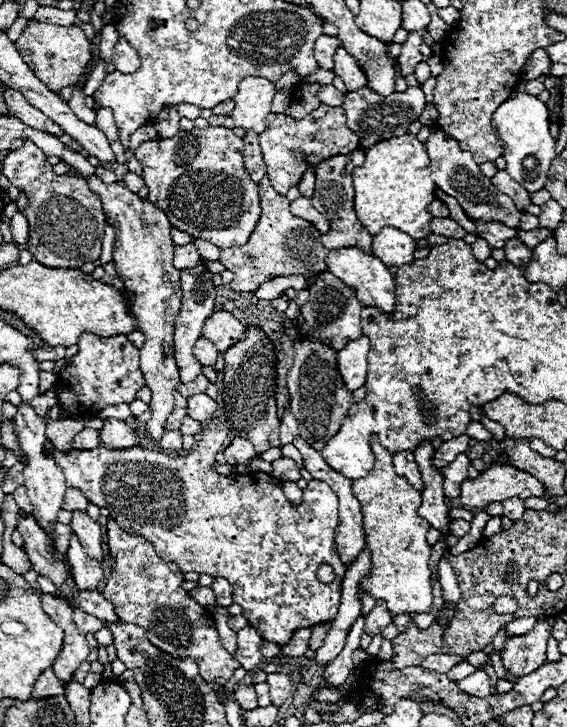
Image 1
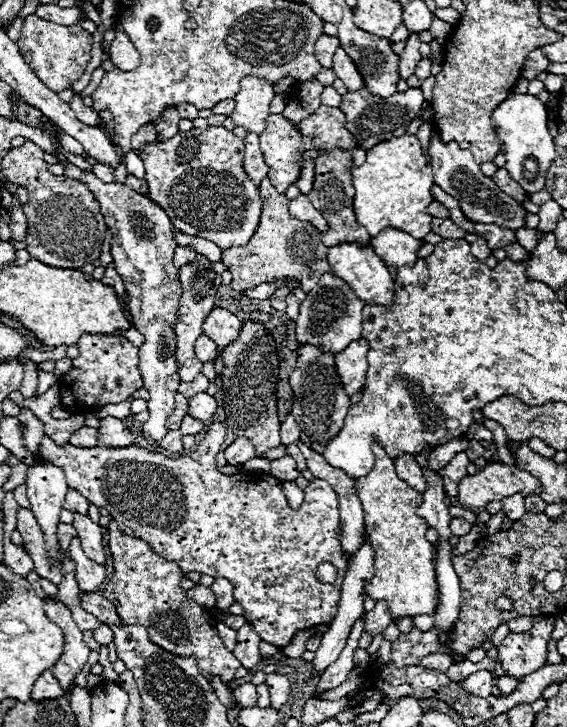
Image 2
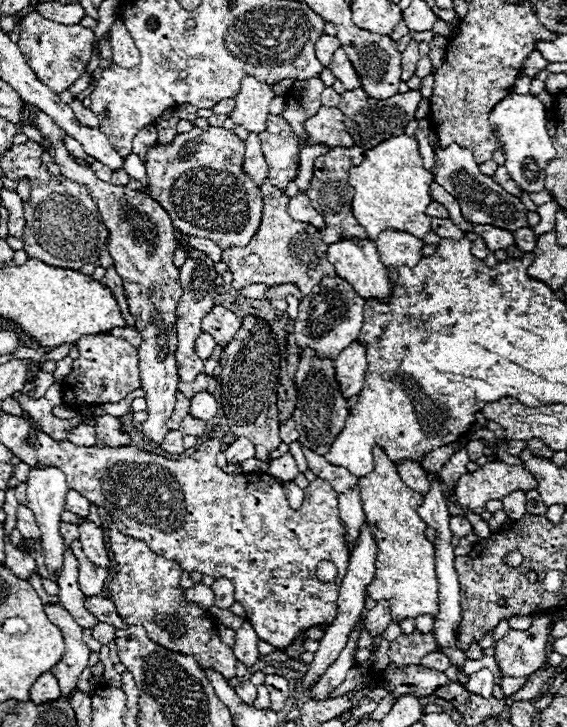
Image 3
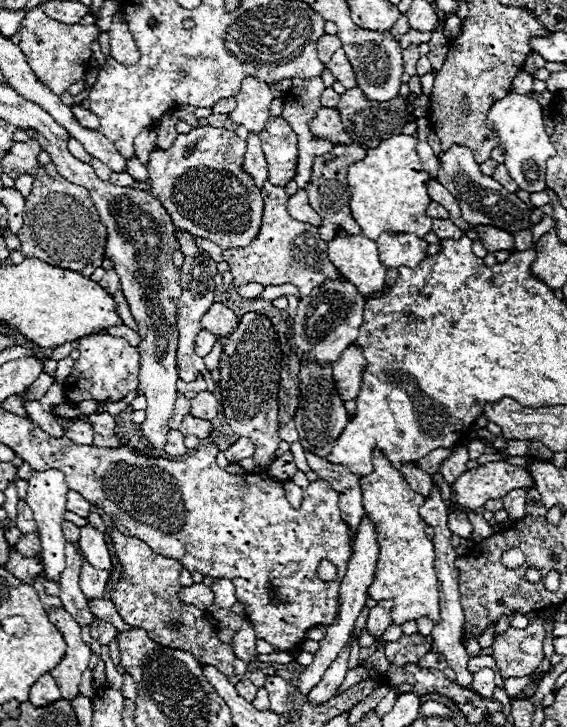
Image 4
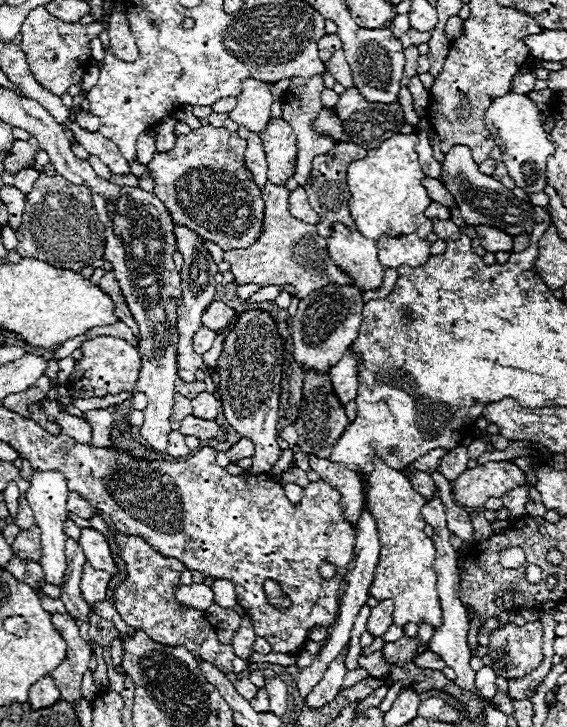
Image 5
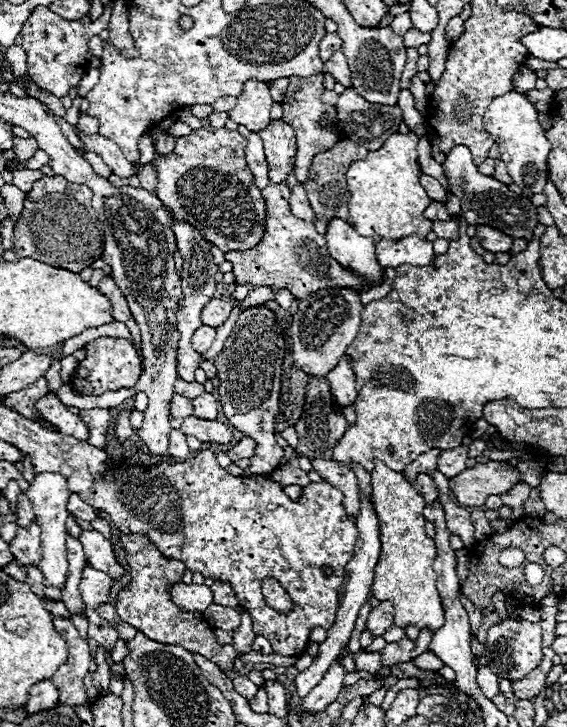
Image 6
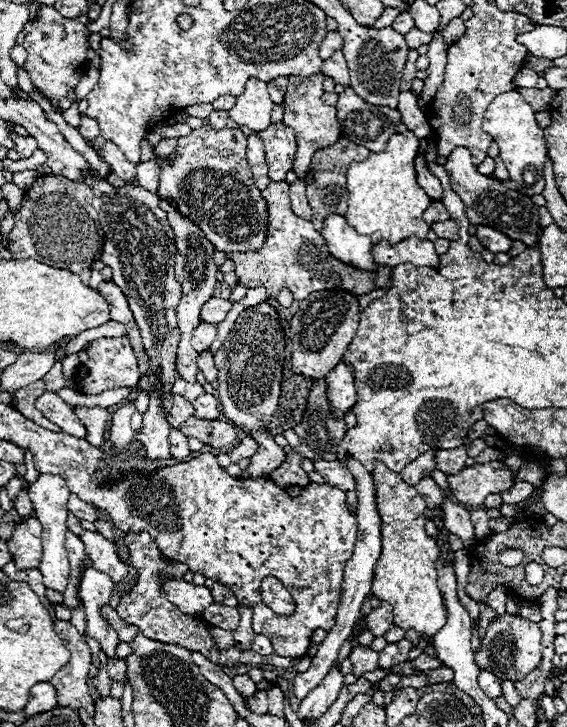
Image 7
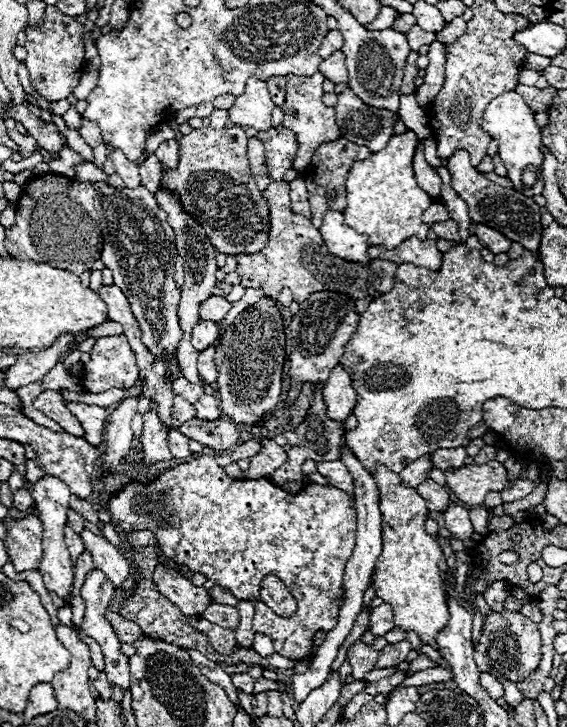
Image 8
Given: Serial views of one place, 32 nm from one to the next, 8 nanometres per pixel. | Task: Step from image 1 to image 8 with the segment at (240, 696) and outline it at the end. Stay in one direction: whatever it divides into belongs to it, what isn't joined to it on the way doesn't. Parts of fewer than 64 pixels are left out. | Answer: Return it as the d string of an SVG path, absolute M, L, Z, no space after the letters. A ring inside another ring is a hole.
M242 672L242 674L232 674L232 682L234 682L236 688L242 688L242 690L246 690L248 694L252 694L252 684L254 684L254 680L252 680L246 672Z

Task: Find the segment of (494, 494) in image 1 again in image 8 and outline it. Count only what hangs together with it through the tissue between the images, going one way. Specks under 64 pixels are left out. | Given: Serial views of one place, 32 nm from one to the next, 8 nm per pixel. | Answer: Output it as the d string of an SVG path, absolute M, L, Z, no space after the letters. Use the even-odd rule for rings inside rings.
M492 460L488 464L466 464L456 470L444 470L446 488L470 506L480 506L490 490L502 492L510 480L506 478L506 468Z

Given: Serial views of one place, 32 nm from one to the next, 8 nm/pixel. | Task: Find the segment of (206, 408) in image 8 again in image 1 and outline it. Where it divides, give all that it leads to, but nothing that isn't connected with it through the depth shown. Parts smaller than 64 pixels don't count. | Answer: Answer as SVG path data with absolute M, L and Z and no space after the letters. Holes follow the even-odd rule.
M196 394L188 398L188 416L196 418L198 422L208 422L216 412L216 402L206 394Z

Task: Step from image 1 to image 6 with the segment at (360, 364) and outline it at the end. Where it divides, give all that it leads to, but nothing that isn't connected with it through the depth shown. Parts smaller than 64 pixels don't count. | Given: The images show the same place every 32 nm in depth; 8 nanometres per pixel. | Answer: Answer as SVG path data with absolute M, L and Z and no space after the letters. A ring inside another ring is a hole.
M346 356L338 362L338 366L334 366L330 370L330 374L326 378L330 384L330 394L332 394L332 398L340 410L346 410L346 406L354 404L354 400L356 400L356 378L354 378L352 364Z

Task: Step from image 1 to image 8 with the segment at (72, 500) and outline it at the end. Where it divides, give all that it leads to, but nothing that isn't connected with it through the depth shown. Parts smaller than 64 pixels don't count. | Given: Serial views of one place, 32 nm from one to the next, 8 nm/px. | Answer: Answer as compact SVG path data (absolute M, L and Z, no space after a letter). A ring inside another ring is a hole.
M72 496L72 498L70 498L70 506L72 506L72 508L76 508L76 512L80 512L88 522L102 524L102 520L98 518L98 510L96 510L92 504L88 504L88 502L80 500L78 496Z

